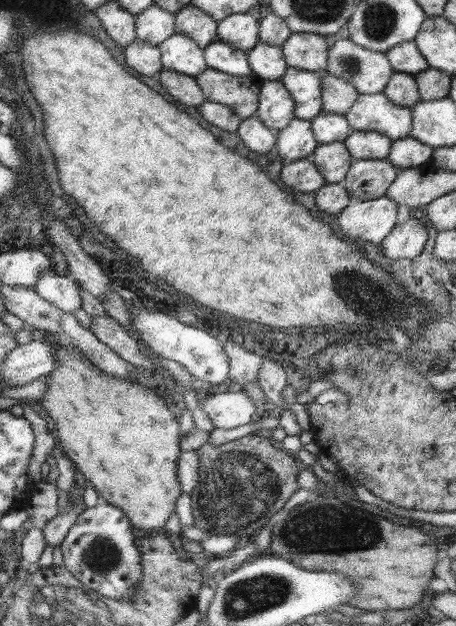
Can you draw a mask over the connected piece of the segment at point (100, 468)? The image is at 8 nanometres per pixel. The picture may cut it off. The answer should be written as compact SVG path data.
M54 340L54 367L51 372L46 374L46 389L42 394L39 402L35 402L36 408L45 416L52 428L52 433L56 436L57 444L61 448L63 455L79 469L83 474L84 480L91 482L96 494L99 494L105 503L111 504L119 508L119 510L129 519L131 526L139 530L148 530L154 533L162 532L162 526L175 513L173 507L177 497L181 494L179 490L178 480L176 477L176 460L180 455L178 440L180 437L178 431L178 420L173 412L171 412L165 401L157 396L157 393L150 388L141 386L141 384L127 379L114 377L112 374L103 372L97 368L79 349L67 342L62 343L60 340Z

